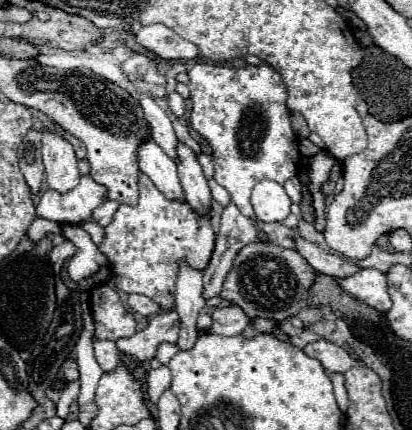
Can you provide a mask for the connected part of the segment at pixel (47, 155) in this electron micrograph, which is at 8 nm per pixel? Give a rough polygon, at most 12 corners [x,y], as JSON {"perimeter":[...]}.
{"perimeter":[[43,129],[43,163],[49,187],[79,183],[71,143]]}

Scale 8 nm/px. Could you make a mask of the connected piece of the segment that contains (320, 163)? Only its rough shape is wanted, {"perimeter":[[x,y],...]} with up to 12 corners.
{"perimeter":[[321,151],[309,165],[309,191],[317,213],[315,227],[325,227],[321,185],[327,181],[335,159]]}

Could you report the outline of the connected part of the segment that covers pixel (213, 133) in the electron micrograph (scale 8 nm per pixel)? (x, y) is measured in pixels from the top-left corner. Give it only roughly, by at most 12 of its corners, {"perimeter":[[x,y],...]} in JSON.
{"perimeter":[[267,63],[189,69],[191,127],[257,225],[257,181],[297,173],[287,87]]}

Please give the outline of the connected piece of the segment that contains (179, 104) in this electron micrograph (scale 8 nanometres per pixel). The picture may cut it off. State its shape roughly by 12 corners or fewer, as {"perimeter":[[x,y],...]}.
{"perimeter":[[175,91],[167,95],[167,105],[177,117],[185,115],[185,99]]}

